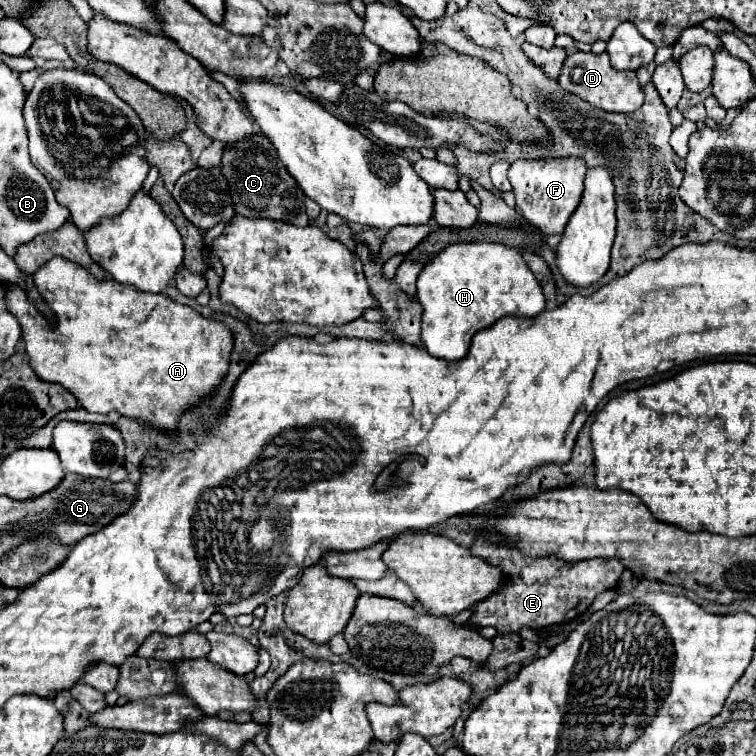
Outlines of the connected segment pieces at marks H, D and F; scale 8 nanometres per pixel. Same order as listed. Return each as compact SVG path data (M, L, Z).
M489 241L455 243L445 247L423 267L417 279L417 297L419 297L419 303L423 303L423 325L421 325L423 345L433 357L439 357L445 361L463 359L469 351L471 337L477 331L491 327L497 319L507 315L533 317L545 311L545 297L539 287L539 281L523 261L521 253L513 247L505 247L501 243L489 243Z
M573 53L567 57L567 63L563 65L563 71L559 75L559 85L565 91L571 91L573 95L579 95L581 99L587 99L591 105L613 111L613 113L631 113L643 105L643 89L637 81L635 71L617 71L609 65L609 55L601 53Z
M563 157L563 159L535 159L535 161L515 161L509 167L509 181L513 185L513 195L521 215L539 227L545 235L561 235L569 217L575 213L581 195L583 179L587 165L581 157Z

